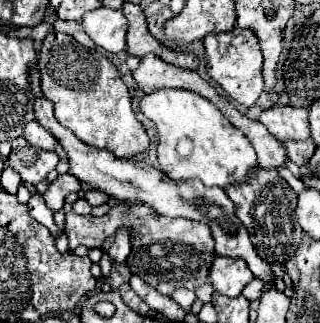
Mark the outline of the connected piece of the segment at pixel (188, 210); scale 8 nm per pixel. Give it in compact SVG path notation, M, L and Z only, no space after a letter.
M33 69L31 71L31 92L35 97L35 118L39 119L39 123L43 127L47 127L51 131L51 134L67 151L69 173L71 175L75 175L79 181L85 181L87 185L91 185L91 187L95 187L99 191L105 191L107 195L111 195L111 197L115 197L119 201L139 201L139 203L145 203L145 205L153 207L159 215L183 217L183 219L193 219L193 221L201 221L201 223L209 225L211 235L215 239L217 255L239 257L239 259L247 261L247 265L253 271L255 279L261 279L265 285L269 285L273 281L271 265L267 261L263 261L255 253L247 229L243 227L243 223L235 215L233 201L227 197L227 193L221 187L205 187L197 179L173 181L163 171L155 169L149 163L135 161L135 159L117 159L115 155L111 155L105 149L95 149L95 147L89 147L89 145L81 143L69 129L55 121L53 103L43 96L41 89L39 89L39 83L41 83L41 79L37 75L37 69Z

